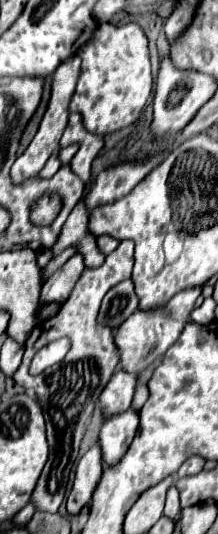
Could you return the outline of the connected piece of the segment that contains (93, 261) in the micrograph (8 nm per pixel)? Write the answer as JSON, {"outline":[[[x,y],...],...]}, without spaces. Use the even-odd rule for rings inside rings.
{"outline":[[[78,203],[72,209],[56,243],[52,245],[52,253],[56,257],[70,247],[74,247],[78,253],[84,255],[86,267],[100,267],[104,263],[104,255],[96,247],[96,237],[92,233],[88,233],[88,211],[86,211],[84,203]]]}

